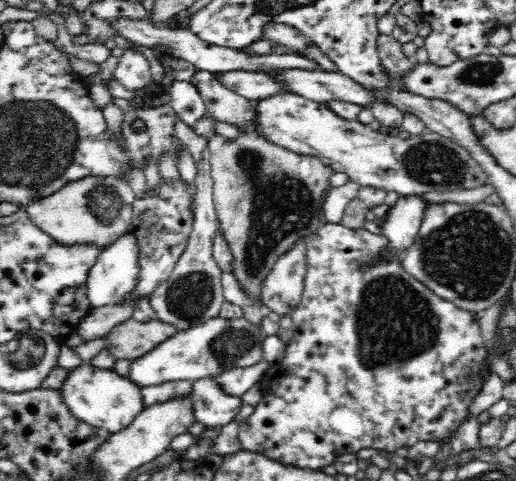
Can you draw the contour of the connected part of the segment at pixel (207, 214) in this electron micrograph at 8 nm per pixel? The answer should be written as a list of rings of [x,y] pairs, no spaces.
[[[204,136],[205,148],[202,158],[197,163],[196,176],[196,209],[194,210],[194,224],[189,237],[188,245],[173,268],[171,277],[149,296],[151,307],[157,314],[159,321],[173,324],[178,330],[188,330],[217,317],[220,307],[224,304],[222,292],[222,270],[213,256],[213,245],[218,230],[218,220],[212,199],[213,179],[209,166],[209,138]]]

